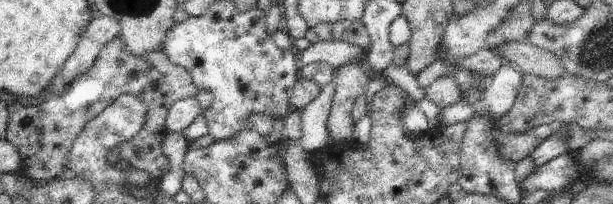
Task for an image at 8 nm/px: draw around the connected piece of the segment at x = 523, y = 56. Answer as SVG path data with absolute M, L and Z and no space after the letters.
M509 42L493 51L502 57L503 61L516 66L523 75L533 75L553 82L567 73L555 54L535 45Z

